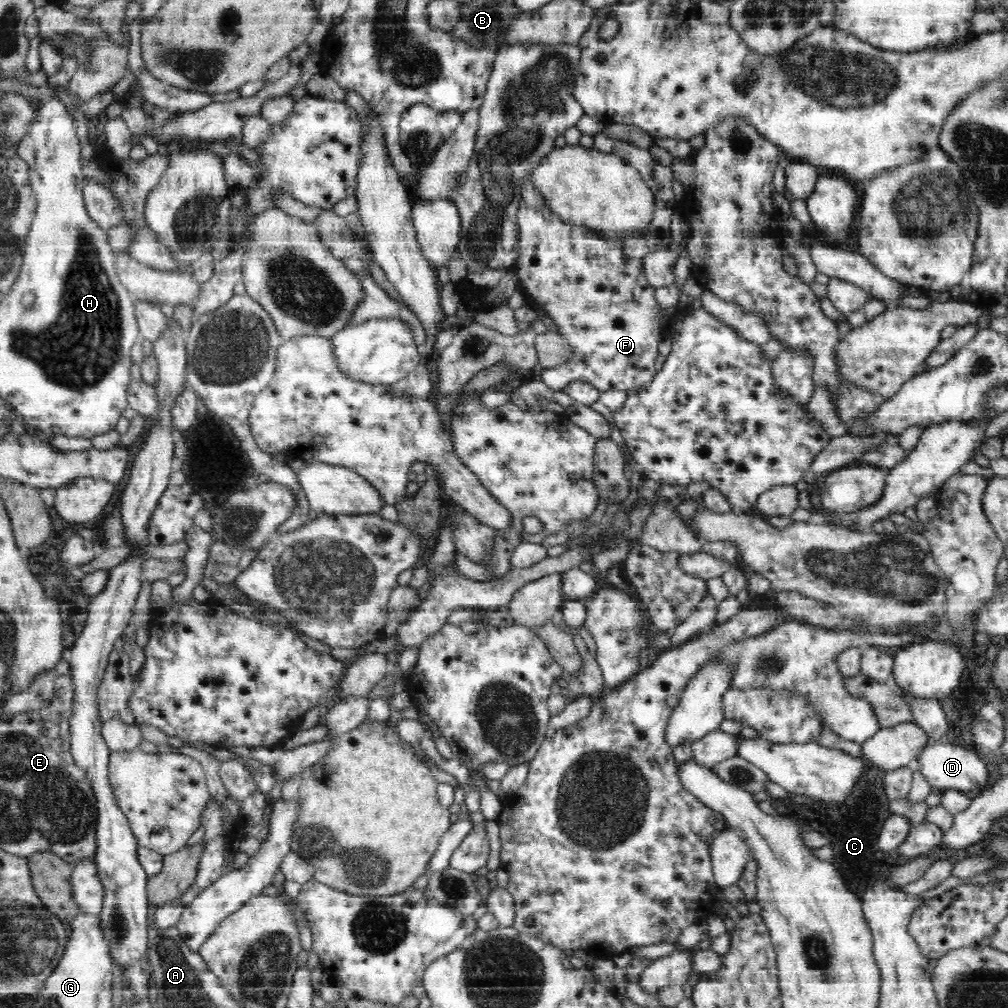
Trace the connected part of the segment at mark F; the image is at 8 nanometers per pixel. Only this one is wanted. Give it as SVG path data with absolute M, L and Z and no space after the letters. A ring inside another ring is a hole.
M530 179L523 182L520 190L521 202L516 218L518 223L518 266L519 283L524 288L529 301L542 308L550 320L556 324L559 335L573 348L569 361L558 366L543 369L542 381L554 391L563 390L578 380L605 390L625 390L631 392L649 384L657 373L654 362L658 358L658 342L664 336L664 326L660 306L654 297L655 288L644 276L643 260L629 260L623 253L624 241L600 237L594 229L580 224L565 223L554 214L538 195Z

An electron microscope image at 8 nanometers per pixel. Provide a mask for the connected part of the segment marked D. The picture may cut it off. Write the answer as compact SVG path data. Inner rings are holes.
M949 742L927 744L926 748L916 756L909 765L913 772L920 772L929 782L934 791L948 789L960 790L962 792L983 791L988 786L989 768L986 767L985 758L974 751L968 751L961 746L954 746Z

